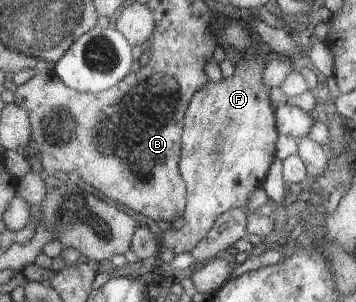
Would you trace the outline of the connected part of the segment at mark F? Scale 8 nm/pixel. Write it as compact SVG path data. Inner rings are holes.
M243 55L236 61L230 79L221 78L218 83L206 81L195 91L183 118L181 135L180 175L187 183L187 207L184 210L183 224L180 229L167 230L158 237L164 247L172 249L175 255L190 252L211 228L215 217L224 210L242 208L246 213L246 197L255 187L260 187L267 169L275 159L275 143L278 132L275 130L275 112L268 102L269 87L263 84L263 67L269 58L266 55Z

